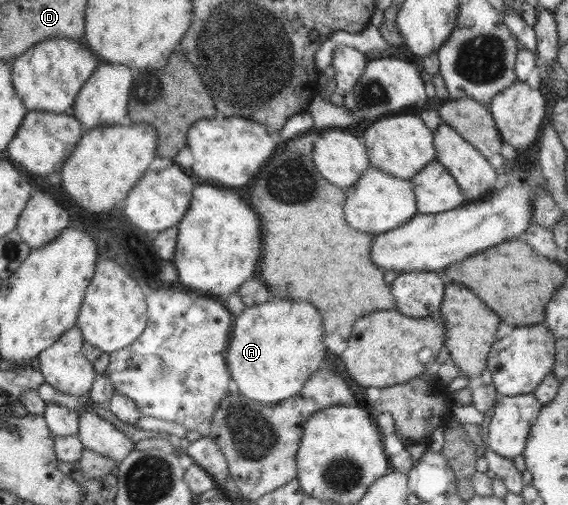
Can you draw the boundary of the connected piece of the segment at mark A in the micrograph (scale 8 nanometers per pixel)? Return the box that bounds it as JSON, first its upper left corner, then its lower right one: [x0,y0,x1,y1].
[224,300,326,404]

